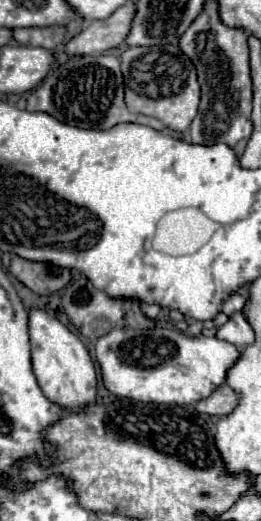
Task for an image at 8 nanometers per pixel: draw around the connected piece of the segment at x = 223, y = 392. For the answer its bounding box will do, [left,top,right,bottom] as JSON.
[196,385,240,417]

